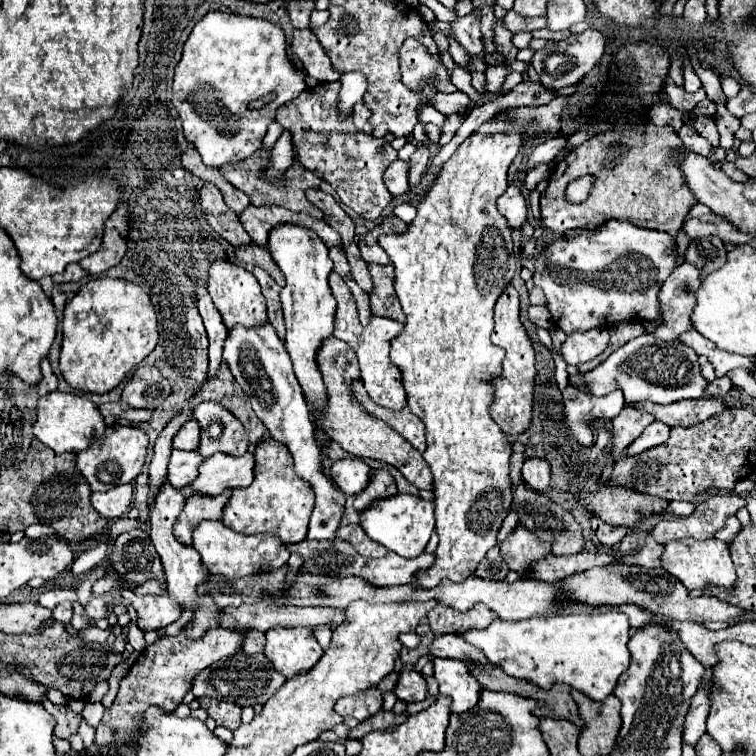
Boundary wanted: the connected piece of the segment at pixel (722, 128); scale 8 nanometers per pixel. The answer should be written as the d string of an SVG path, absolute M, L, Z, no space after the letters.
M717 102L715 105L715 122L720 134L720 146L728 150L734 145L734 133L739 129L740 120L727 111L725 104Z

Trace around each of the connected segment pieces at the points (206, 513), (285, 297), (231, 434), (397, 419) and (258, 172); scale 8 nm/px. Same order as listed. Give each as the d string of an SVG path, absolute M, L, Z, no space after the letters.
M224 491L218 497L202 497L202 495L190 495L186 499L186 505L182 513L178 515L174 523L174 535L178 535L178 541L182 545L192 545L192 531L202 519L220 519L224 505L228 503L232 491Z
M276 225L270 231L268 251L286 277L286 285L280 293L286 321L284 345L294 363L294 373L304 391L306 403L312 409L312 421L316 423L316 415L326 411L326 387L316 363L316 353L322 341L332 337L336 313L336 299L328 285L332 261L328 257L328 247L322 243L322 239L314 231L298 225Z
M216 401L200 403L192 411L192 417L200 423L202 429L198 453L204 459L212 457L218 451L228 455L244 455L248 451L246 429L220 403Z
M354 381L354 383L352 383L352 391L354 391L354 397L358 399L358 403L360 403L370 415L374 415L374 417L382 419L384 423L388 423L388 425L390 425L394 431L398 431L406 441L410 441L420 453L426 449L426 429L422 427L422 421L408 411L408 407L402 409L402 411L388 411L388 409L384 409L384 407L380 407L380 405L372 403L370 397L366 395L366 389L362 387L362 381Z
M260 149L258 153L250 155L250 157L244 159L242 163L220 167L220 173L222 173L222 177L224 177L226 181L230 181L230 183L232 183L234 187L238 187L240 191L244 191L244 193L250 197L252 205L256 205L256 207L262 207L262 205L264 205L264 207L278 205L278 207L290 209L290 211L294 211L294 213L308 213L308 215L312 215L312 217L316 217L316 219L322 219L324 213L322 213L318 207L314 207L314 205L306 199L306 189L308 189L308 187L320 187L322 179L316 177L312 171L304 169L298 161L294 161L292 167L290 167L288 173L286 173L286 183L282 183L282 185L268 183L268 181L262 179L262 169L266 167L268 159L270 159L270 153L264 153L264 151Z

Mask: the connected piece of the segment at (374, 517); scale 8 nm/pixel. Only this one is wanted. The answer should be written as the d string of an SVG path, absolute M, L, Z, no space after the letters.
M394 495L388 499L380 499L374 507L362 511L360 525L372 541L384 545L388 551L398 553L400 557L414 559L424 551L434 531L434 525L436 525L434 503L416 495Z

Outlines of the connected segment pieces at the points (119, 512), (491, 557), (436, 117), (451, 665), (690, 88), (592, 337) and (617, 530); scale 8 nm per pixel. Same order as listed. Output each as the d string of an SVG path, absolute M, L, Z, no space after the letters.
M118 485L106 493L92 493L92 507L106 519L120 519L132 505L132 485Z
M492 547L486 557L478 563L478 569L474 571L478 577L484 579L492 579L492 581L502 581L508 575L510 567L506 565L506 561L500 557L500 549Z
M424 105L424 107L420 107L418 109L418 119L422 121L422 123L434 123L434 125L438 125L438 127L442 127L442 123L446 121L446 117L442 115L442 113L438 113L434 107L430 107L430 105Z
M434 657L432 663L434 663L434 679L440 685L440 693L452 699L450 709L454 713L464 713L470 707L474 707L474 703L478 703L482 687L476 681L476 677L468 673L462 661Z
M687 57L684 60L684 89L688 92L694 92L702 87L702 83L695 71L692 70L693 67L690 63L690 59Z
M606 327L574 333L574 335L566 337L560 353L568 365L578 365L578 363L590 361L596 355L600 355L606 349L608 339L610 339L610 335L608 335Z
M596 517L590 519L590 525L592 525L592 531L596 533L596 537L600 539L600 543L602 545L608 545L608 547L618 545L622 541L622 537L628 532L628 528L607 525L600 521L600 519L596 519Z

